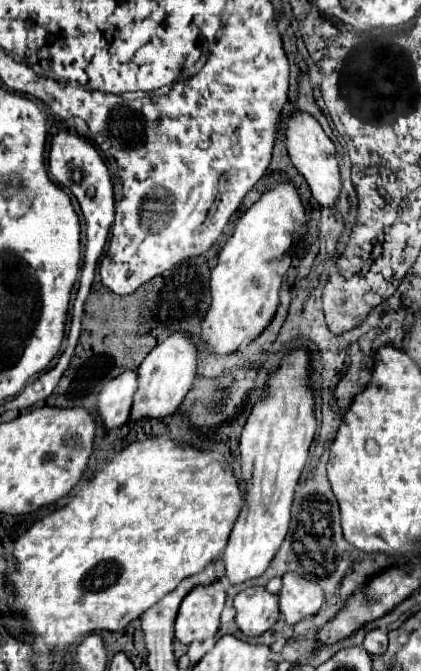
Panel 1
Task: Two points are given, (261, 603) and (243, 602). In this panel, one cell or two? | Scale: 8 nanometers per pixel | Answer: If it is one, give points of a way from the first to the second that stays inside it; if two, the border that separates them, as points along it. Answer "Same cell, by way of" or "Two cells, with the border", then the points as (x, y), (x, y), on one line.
Same cell, by way of (252, 605)

